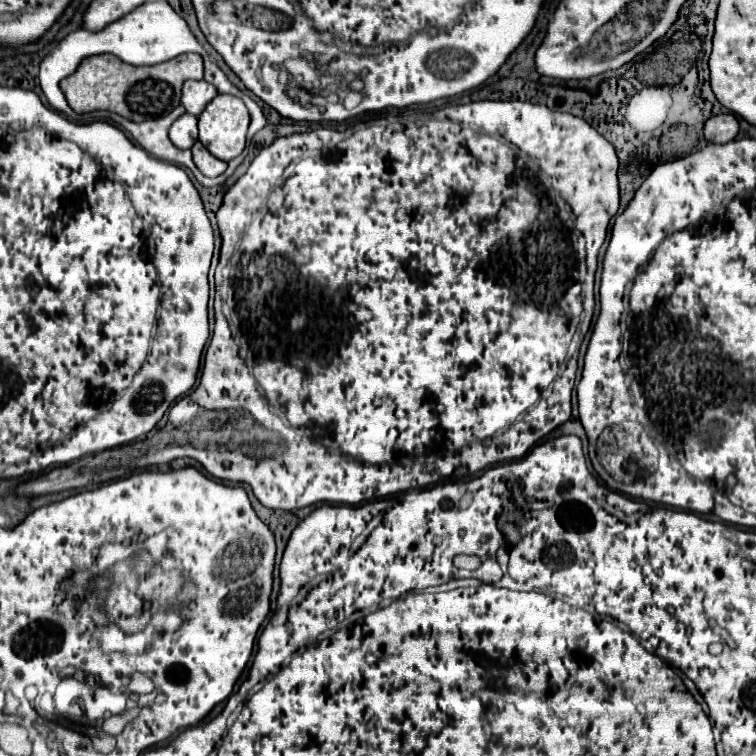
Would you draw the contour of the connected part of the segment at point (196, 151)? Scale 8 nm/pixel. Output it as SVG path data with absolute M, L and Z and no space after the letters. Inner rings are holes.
M200 142L192 146L192 160L198 166L198 170L208 178L216 178L226 170L226 162L220 162L218 158L214 158Z

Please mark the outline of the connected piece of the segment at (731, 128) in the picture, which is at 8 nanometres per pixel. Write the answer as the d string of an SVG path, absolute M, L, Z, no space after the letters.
M732 112L716 114L704 124L704 138L714 144L726 144L736 138L738 130L740 130L740 122Z

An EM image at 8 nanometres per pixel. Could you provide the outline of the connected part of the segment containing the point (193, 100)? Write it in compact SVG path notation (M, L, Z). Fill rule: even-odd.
M188 80L184 82L184 90L182 90L182 104L186 108L188 114L192 116L200 116L204 112L204 108L208 106L208 102L218 94L218 90L208 84L206 80Z

